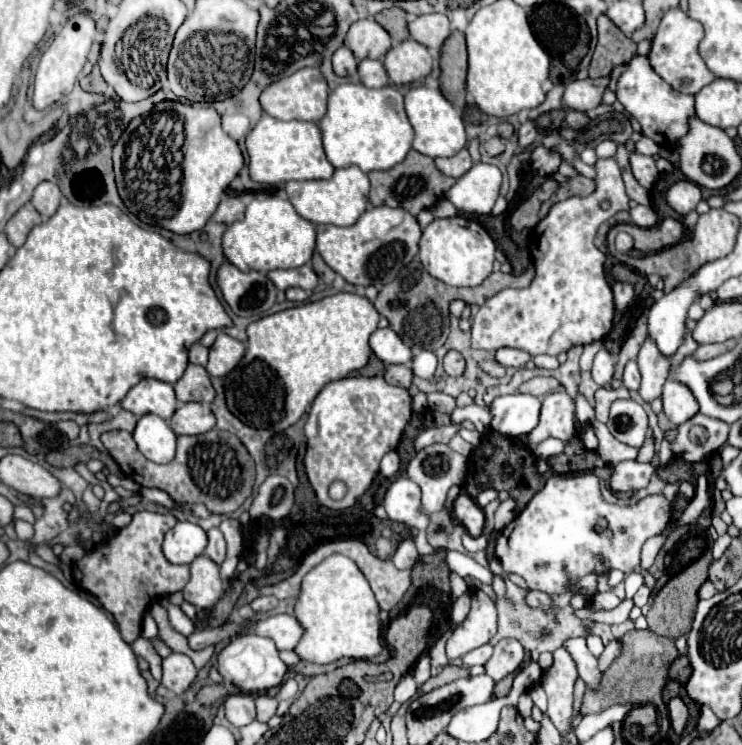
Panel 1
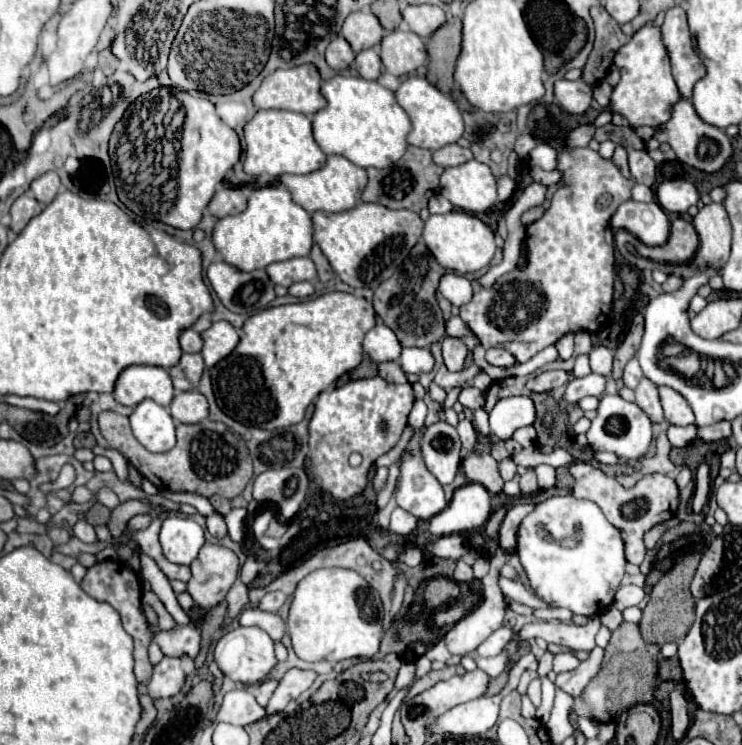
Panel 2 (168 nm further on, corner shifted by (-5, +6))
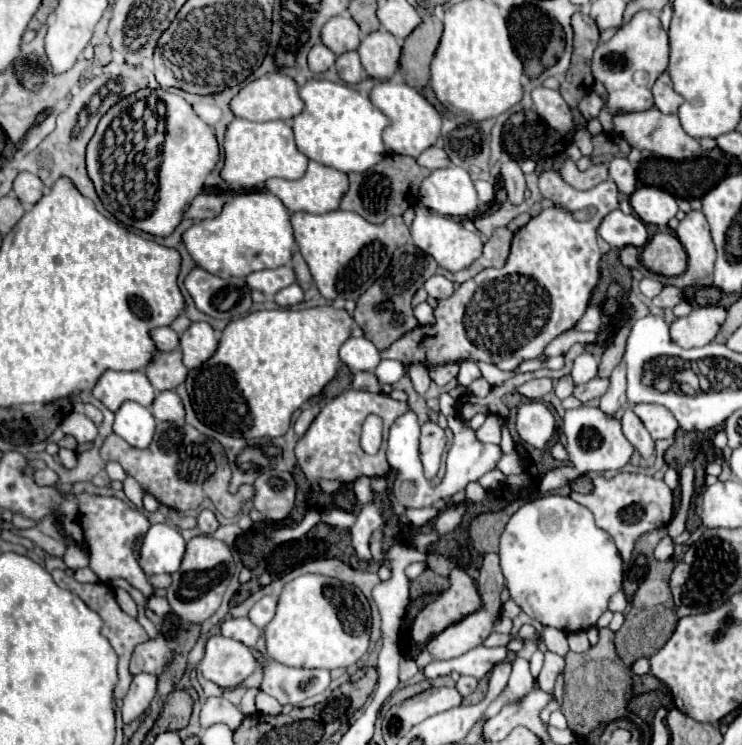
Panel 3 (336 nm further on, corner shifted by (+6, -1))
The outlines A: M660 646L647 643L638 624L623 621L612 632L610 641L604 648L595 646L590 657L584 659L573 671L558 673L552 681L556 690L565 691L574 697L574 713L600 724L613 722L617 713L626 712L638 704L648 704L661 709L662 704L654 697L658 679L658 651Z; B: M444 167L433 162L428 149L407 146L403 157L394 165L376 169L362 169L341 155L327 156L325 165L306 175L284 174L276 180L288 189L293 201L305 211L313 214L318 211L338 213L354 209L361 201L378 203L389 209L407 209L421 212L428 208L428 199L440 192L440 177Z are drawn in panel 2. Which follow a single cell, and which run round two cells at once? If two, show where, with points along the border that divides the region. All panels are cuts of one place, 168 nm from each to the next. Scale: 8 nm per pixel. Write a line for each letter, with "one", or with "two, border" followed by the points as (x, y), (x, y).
A: two, border (604, 648), (601, 667), (574, 698)
B: two, border (366, 170), (367, 179), (366, 185), (362, 190), (361, 200)

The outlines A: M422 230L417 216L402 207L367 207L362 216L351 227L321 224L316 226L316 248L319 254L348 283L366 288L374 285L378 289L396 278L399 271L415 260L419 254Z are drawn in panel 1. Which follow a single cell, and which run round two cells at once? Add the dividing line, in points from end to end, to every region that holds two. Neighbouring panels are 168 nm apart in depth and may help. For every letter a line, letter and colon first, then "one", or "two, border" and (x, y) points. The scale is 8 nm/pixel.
A: one

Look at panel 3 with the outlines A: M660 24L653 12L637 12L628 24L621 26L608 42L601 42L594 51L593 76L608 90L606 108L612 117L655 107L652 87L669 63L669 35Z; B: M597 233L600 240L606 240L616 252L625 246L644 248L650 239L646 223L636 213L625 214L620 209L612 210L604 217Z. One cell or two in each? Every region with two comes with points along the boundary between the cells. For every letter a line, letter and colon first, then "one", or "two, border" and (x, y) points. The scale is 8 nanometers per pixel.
A: one
B: one

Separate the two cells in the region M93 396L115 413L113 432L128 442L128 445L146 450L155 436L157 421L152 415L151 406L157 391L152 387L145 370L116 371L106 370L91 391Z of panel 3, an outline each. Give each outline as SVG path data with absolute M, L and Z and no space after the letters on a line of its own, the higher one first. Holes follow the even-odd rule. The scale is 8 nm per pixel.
M106 370L91 391L110 412L118 411L124 402L137 402L151 409L157 391L152 387L145 370Z
M124 402L115 412L113 432L128 442L128 445L146 450L155 436L157 421L151 409L137 402Z

